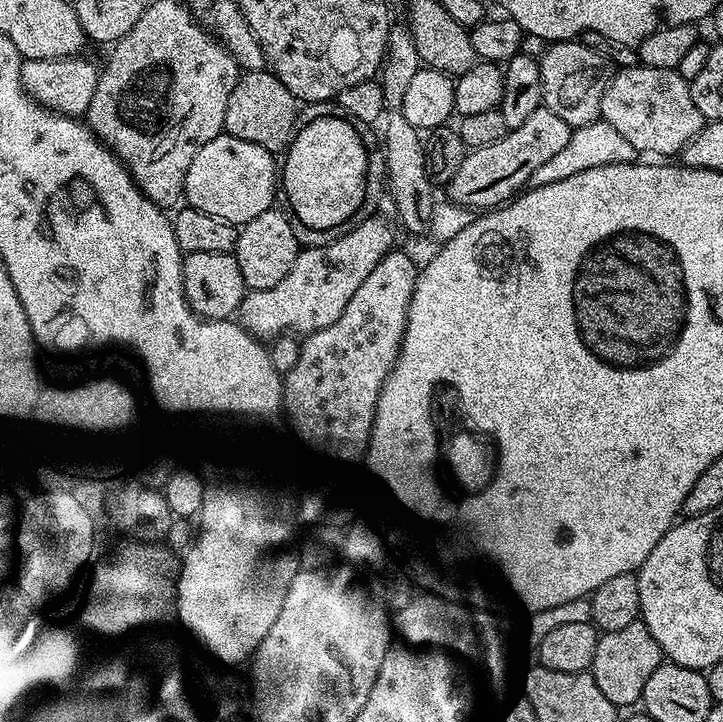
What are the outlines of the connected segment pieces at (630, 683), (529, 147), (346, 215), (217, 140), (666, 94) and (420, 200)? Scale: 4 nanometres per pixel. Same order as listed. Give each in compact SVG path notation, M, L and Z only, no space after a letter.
M637 622L622 630L601 635L598 650L594 650L594 662L590 674L594 682L598 682L598 690L602 690L602 694L606 694L606 698L610 698L612 704L639 705L646 690L646 682L650 682L650 674L658 670L660 663L662 663L662 653L654 634L650 634L645 624Z
M541 106L534 110L534 114L530 114L530 118L526 118L526 122L522 122L522 126L511 129L498 138L498 142L471 149L465 155L462 166L458 166L454 178L447 182L447 199L473 210L499 208L513 199L531 181L534 170L538 170L542 162L554 158L554 154L558 154L558 150L562 150L571 137L572 127L558 118L558 114Z
M320 116L317 120L310 121L304 129L301 127L286 149L288 157L284 164L282 160L282 196L288 199L287 207L291 215L308 228L339 229L349 223L347 220L359 210L360 203L363 205L366 200L369 149L364 148L363 138L356 133L357 125L351 119L340 116Z
M227 134L216 136L206 146L194 154L194 162L190 162L190 170L186 170L186 182L182 193L183 199L191 207L200 208L210 214L218 214L230 223L243 226L258 218L266 209L273 207L275 196L278 196L278 164L272 161L273 153L254 142L246 142L242 138L234 138Z
M637 66L635 68L620 68L619 71L609 79L608 88L604 91L602 98L601 117L618 130L618 134L626 137L626 142L634 146L637 154L649 152L652 158L672 158L675 154L683 153L684 147L697 134L704 129L706 123L704 115L694 106L694 98L689 81L680 77L676 70L658 70L657 68L646 68Z
M393 23L388 29L388 51L382 65L382 75L379 77L379 82L384 87L384 102L387 111L396 114L393 115L393 120L389 122L388 129L384 132L385 146L383 145L383 153L386 158L386 166L388 167L388 184L390 185L391 197L396 201L399 223L403 227L405 224L412 232L427 233L432 226L434 206L438 203L438 195L436 196L438 188L432 179L428 177L428 167L426 166L426 158L424 157L426 144L422 139L421 133L414 126L410 126L410 122L406 122L404 116L399 115L402 110L402 98L406 94L406 86L410 86L411 80L414 79L414 74L418 74L420 67L422 67L422 61L416 49L416 39L414 38L411 27L407 23Z

